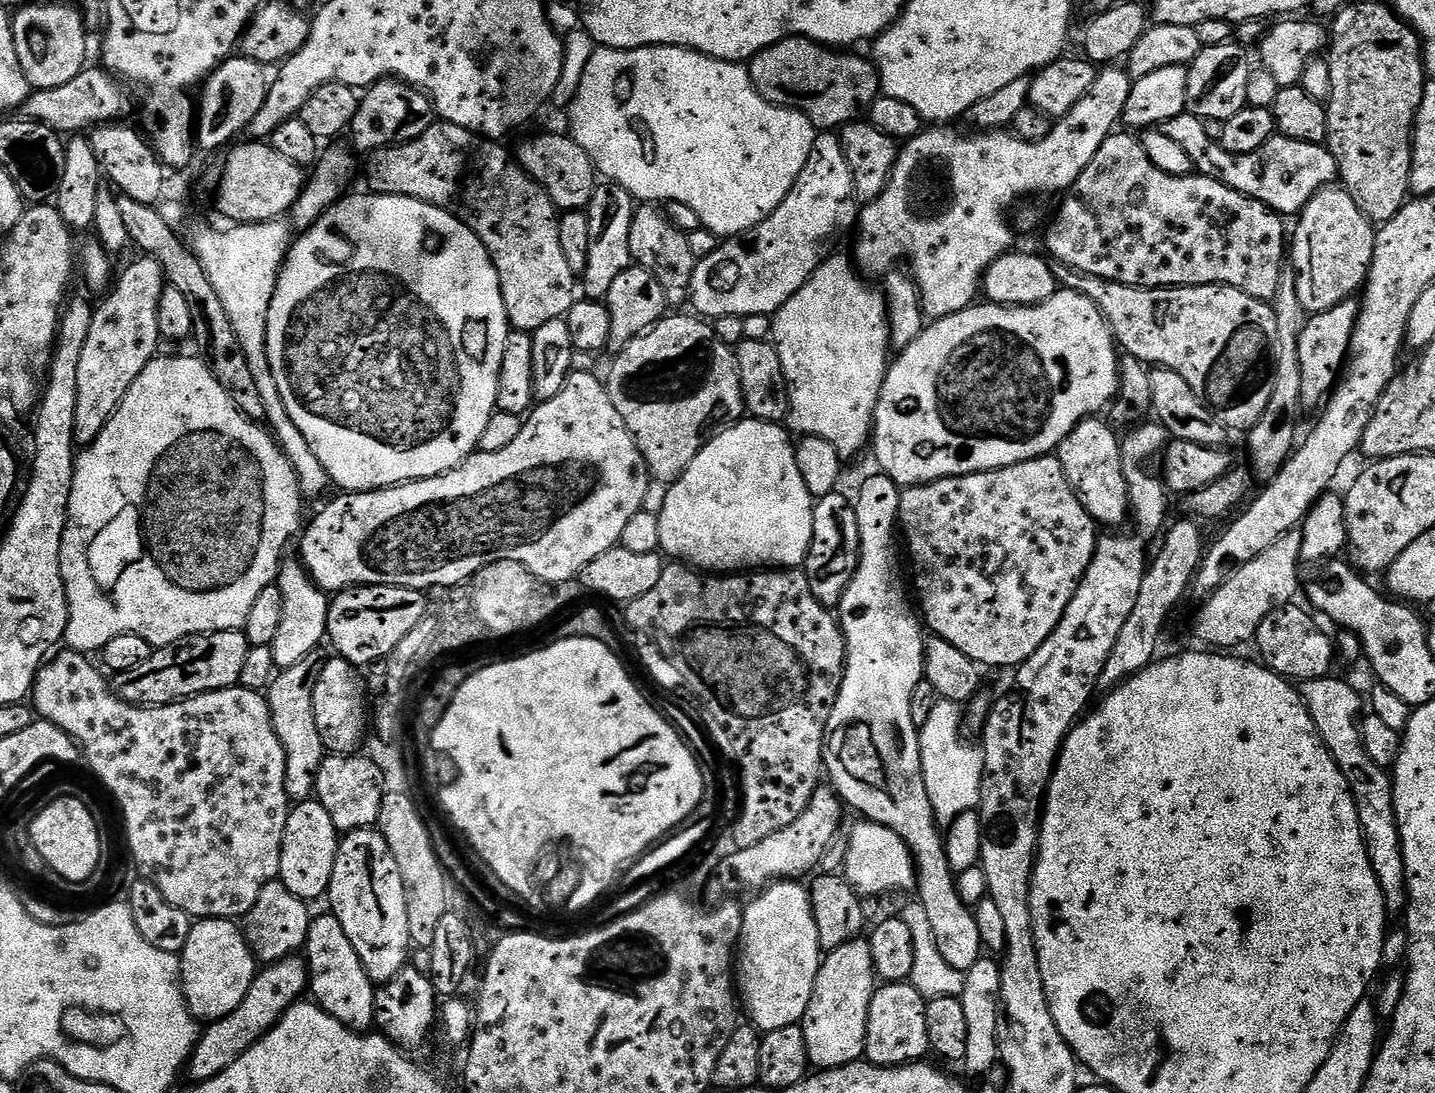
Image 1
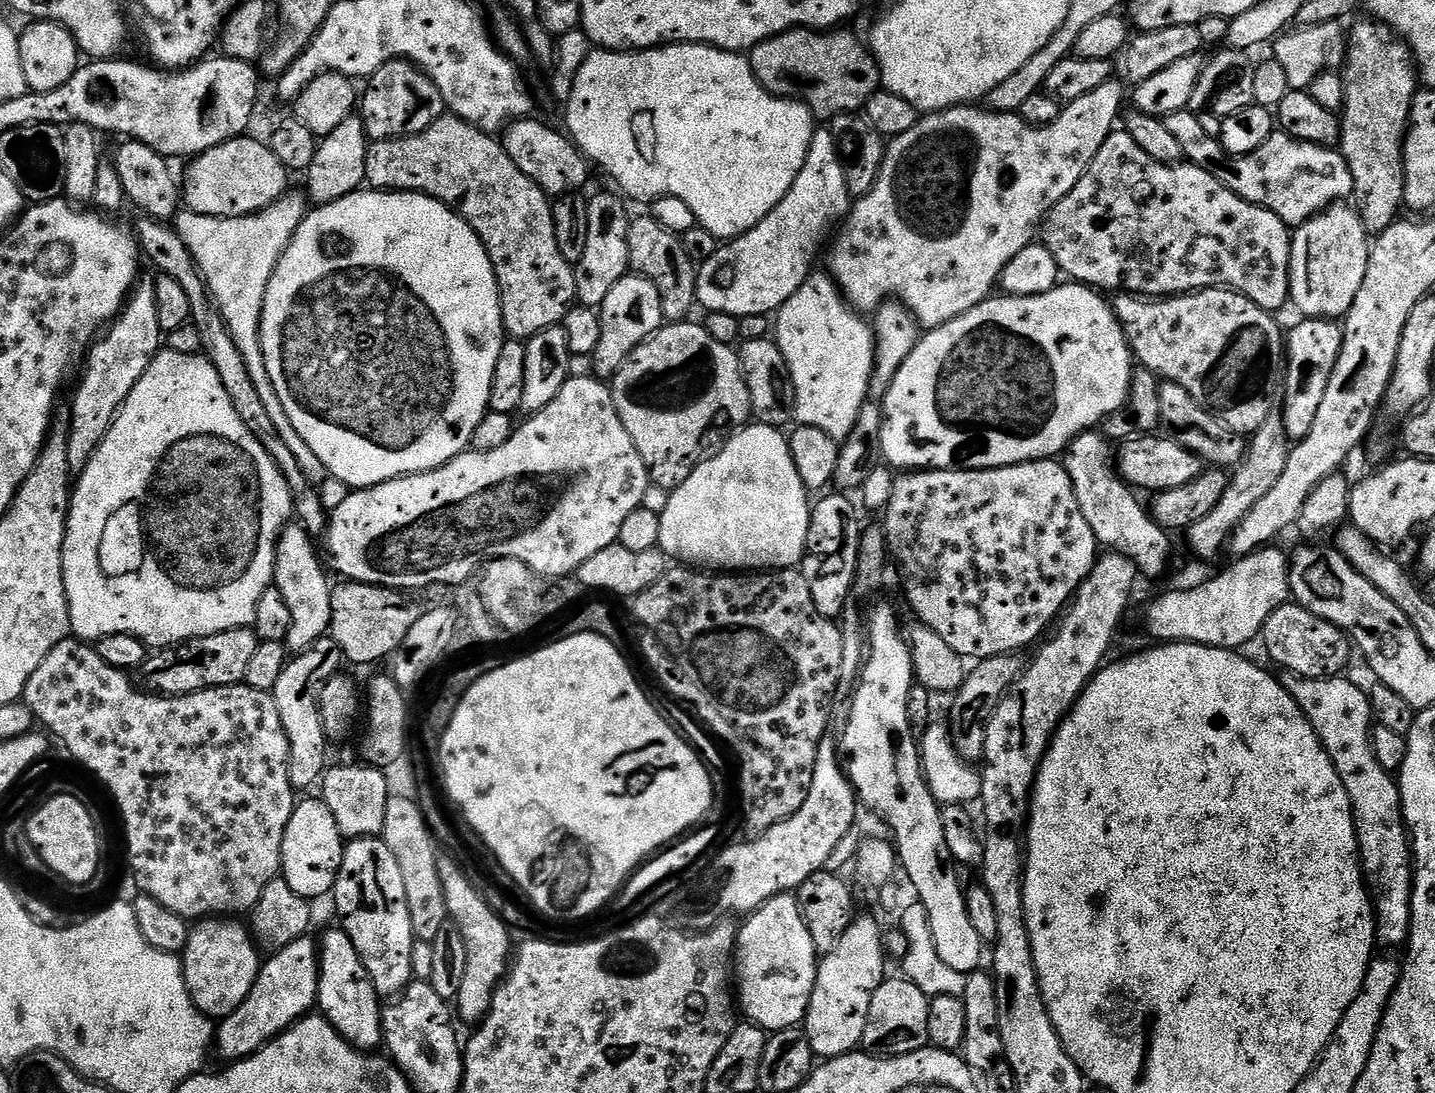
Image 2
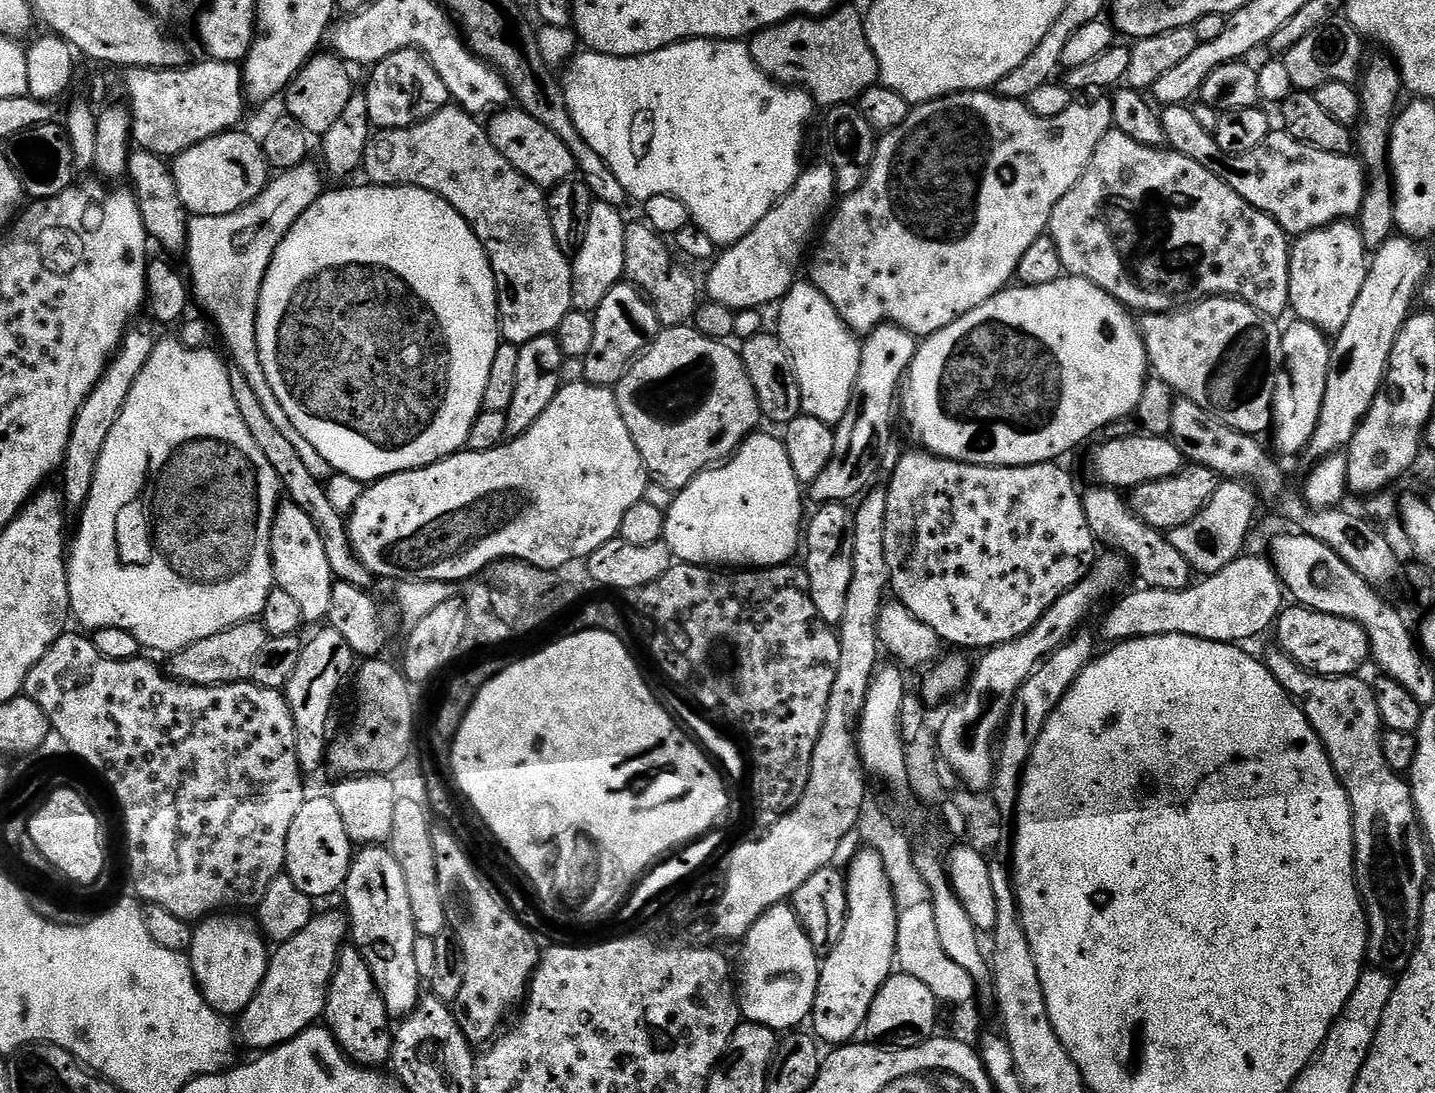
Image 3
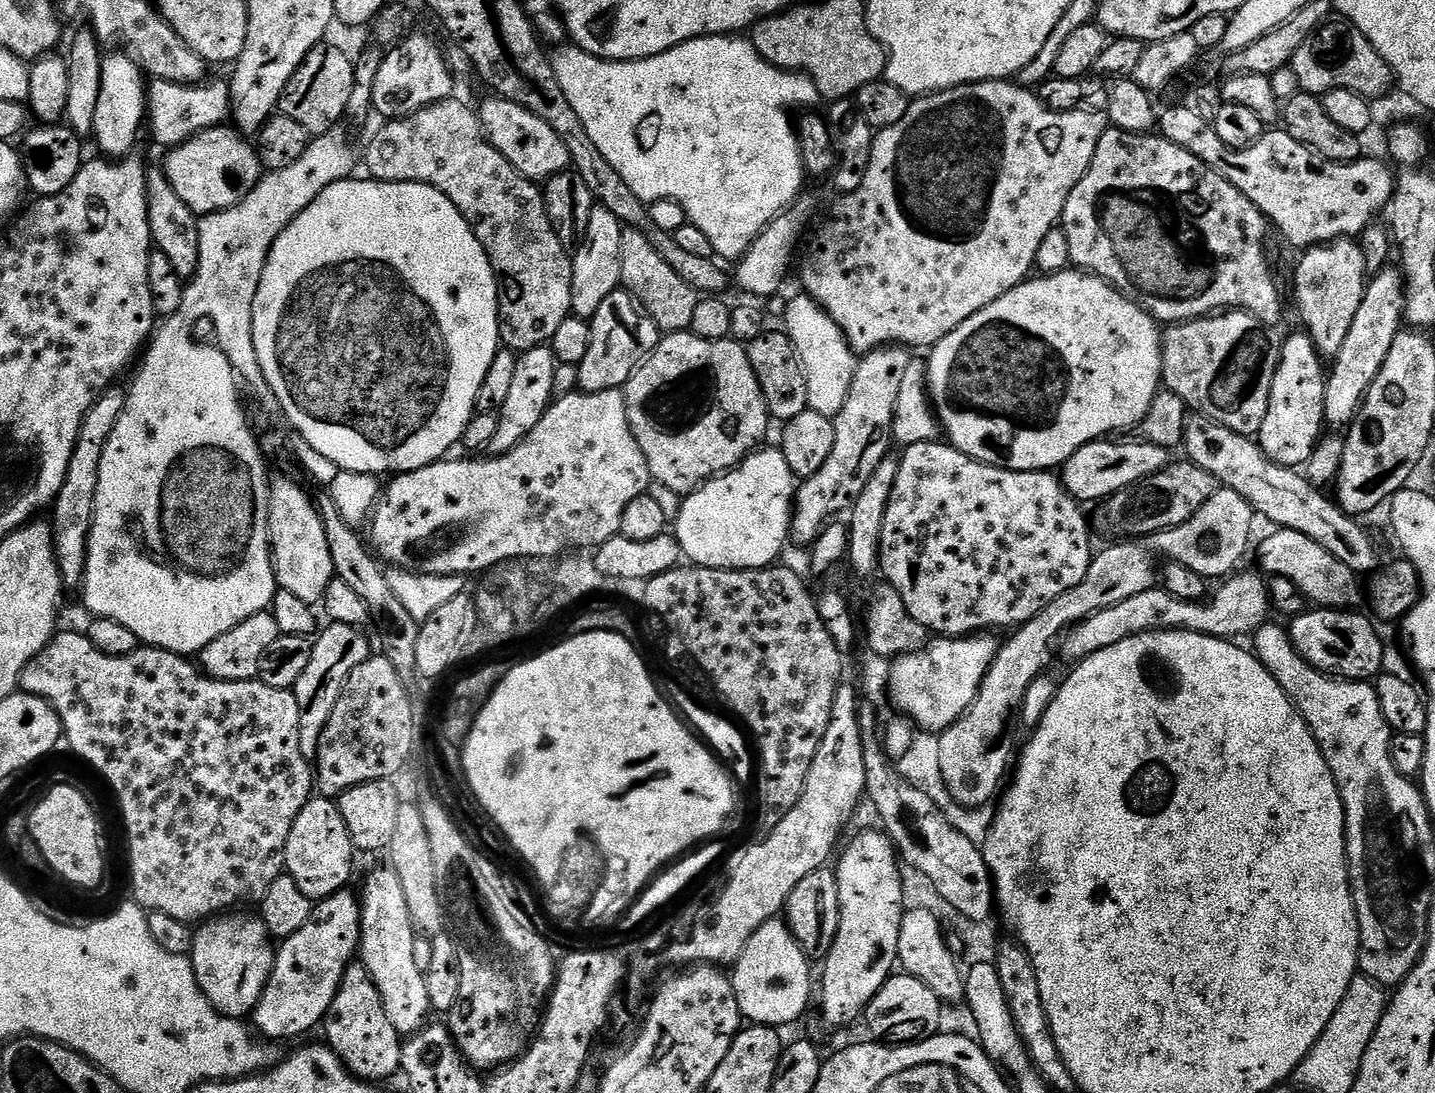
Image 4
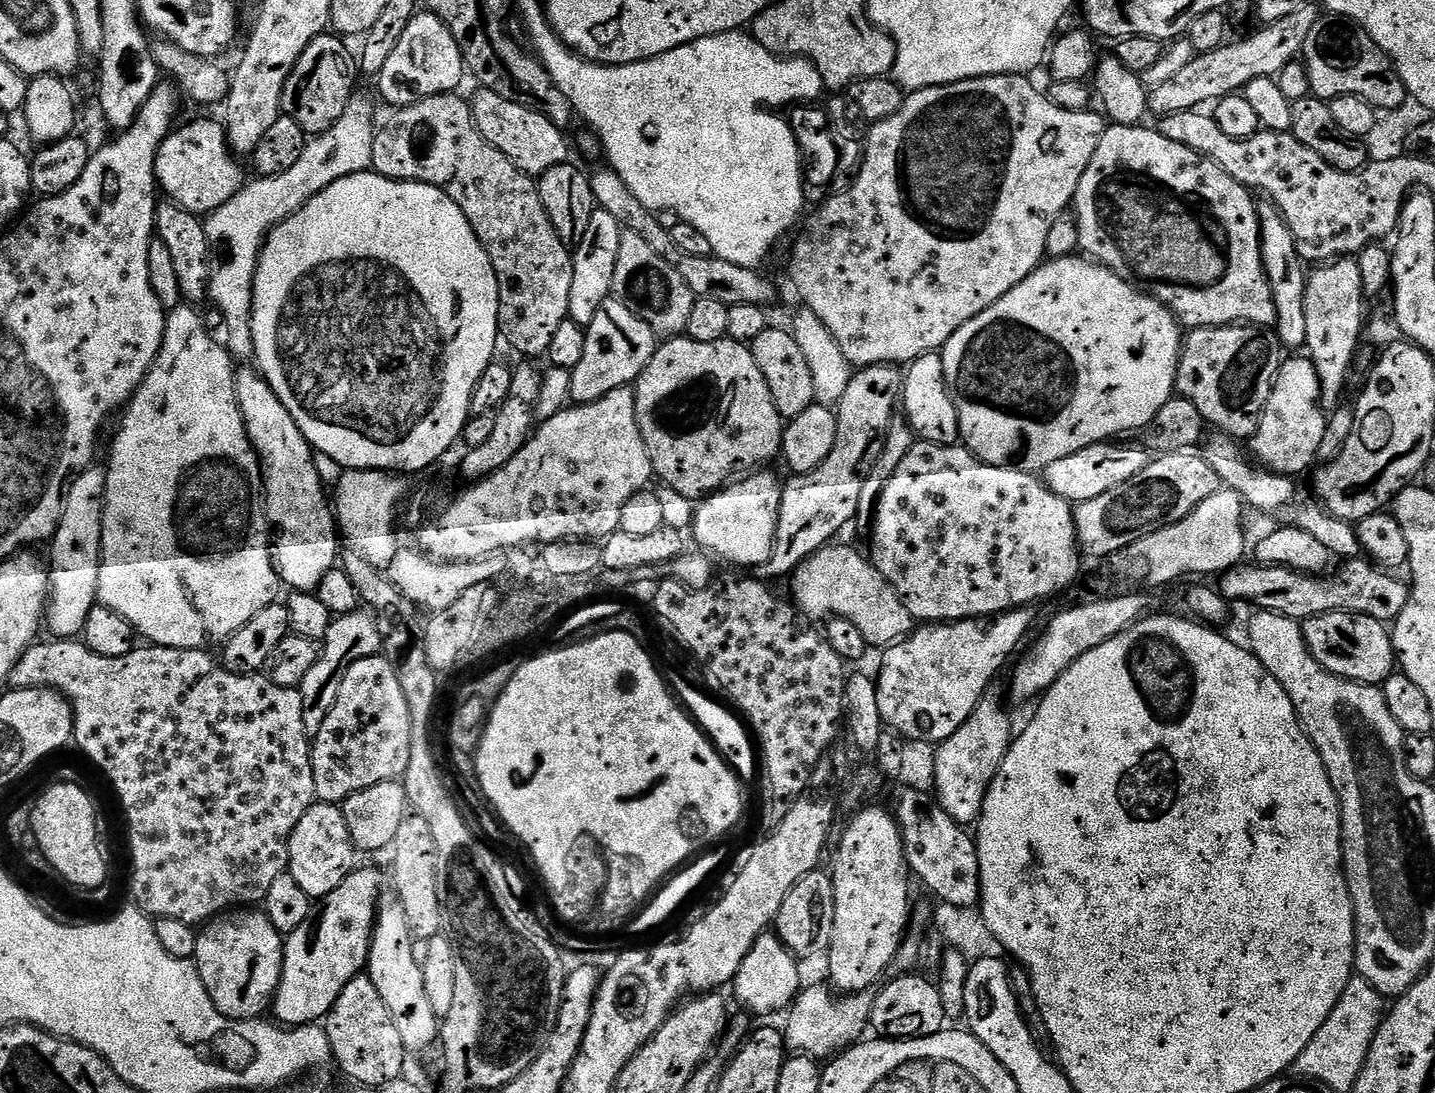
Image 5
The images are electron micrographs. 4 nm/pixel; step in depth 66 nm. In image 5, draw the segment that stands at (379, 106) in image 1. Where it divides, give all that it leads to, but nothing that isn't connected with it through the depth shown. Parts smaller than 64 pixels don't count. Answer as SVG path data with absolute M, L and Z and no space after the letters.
M417 11L410 18L406 30L402 30L402 38L398 38L398 46L386 58L386 66L382 66L378 77L380 96L393 109L404 108L413 104L423 96L441 96L444 92L455 93L460 79L465 79L464 59L458 50L458 42L454 36L432 12Z

